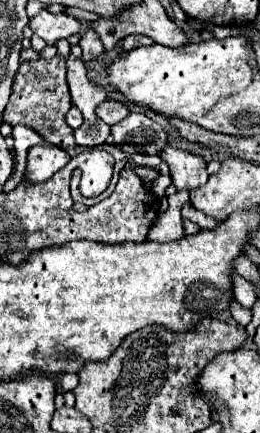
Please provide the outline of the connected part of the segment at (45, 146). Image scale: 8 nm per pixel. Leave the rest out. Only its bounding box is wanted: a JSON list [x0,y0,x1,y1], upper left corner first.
[25,143,71,183]

